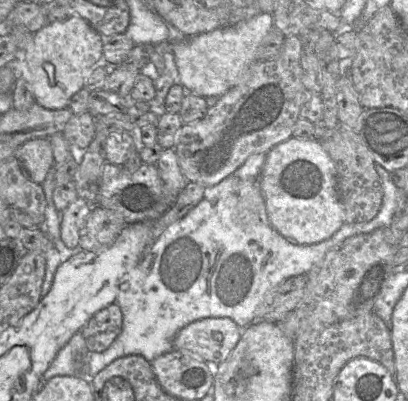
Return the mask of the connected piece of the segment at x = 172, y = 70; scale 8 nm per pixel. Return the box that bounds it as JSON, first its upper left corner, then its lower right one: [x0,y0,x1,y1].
[141,41,176,117]

